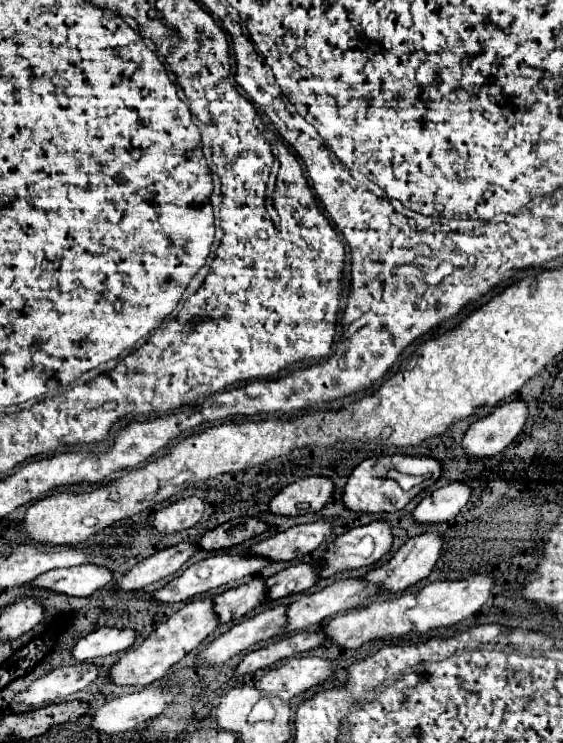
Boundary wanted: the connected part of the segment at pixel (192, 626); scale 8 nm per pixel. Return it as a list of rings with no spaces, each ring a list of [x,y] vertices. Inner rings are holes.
[[[210,597],[186,603],[174,615],[170,615],[168,621],[158,625],[140,645],[128,649],[128,653],[124,653],[112,665],[110,669],[112,681],[118,685],[150,685],[152,681],[162,679],[172,665],[180,663],[186,657],[186,653],[200,647],[206,641],[206,637],[218,629],[218,625],[220,621],[214,611],[214,601]]]

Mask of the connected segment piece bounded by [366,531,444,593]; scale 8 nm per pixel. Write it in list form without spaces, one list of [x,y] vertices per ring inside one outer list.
[[[428,531],[416,537],[410,537],[390,561],[374,567],[366,579],[380,583],[392,593],[400,593],[406,587],[426,579],[436,565],[442,551],[444,537],[436,531]]]

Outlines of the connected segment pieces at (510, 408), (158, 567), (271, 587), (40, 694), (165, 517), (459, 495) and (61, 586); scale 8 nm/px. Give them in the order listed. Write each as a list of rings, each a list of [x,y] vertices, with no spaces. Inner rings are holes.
[[[514,399],[498,405],[488,417],[470,425],[462,447],[472,457],[490,457],[502,453],[520,433],[528,417],[528,403]]]
[[[180,541],[172,547],[166,547],[154,555],[150,555],[148,559],[140,561],[132,571],[128,571],[118,581],[118,589],[122,589],[122,591],[144,589],[146,585],[176,573],[198,551],[200,551],[200,547],[192,541]]]
[[[296,563],[278,571],[270,579],[266,579],[266,587],[268,587],[266,599],[274,601],[314,587],[316,581],[320,579],[320,571],[322,571],[320,563]]]
[[[78,663],[70,667],[58,667],[48,675],[36,679],[24,693],[16,695],[16,701],[28,707],[44,707],[50,703],[62,703],[70,695],[86,689],[100,675],[100,667],[94,663]]]
[[[184,497],[172,501],[154,513],[154,527],[160,533],[176,533],[188,529],[200,521],[204,513],[204,501],[198,497]]]
[[[452,481],[452,483],[448,483],[448,487],[440,487],[440,489],[432,491],[416,505],[416,509],[412,511],[414,521],[418,521],[418,523],[448,523],[460,513],[460,509],[468,503],[468,499],[470,499],[470,487],[464,481]]]
[[[78,565],[68,569],[52,569],[32,581],[34,587],[50,589],[64,595],[88,597],[112,583],[112,571],[100,565]]]

